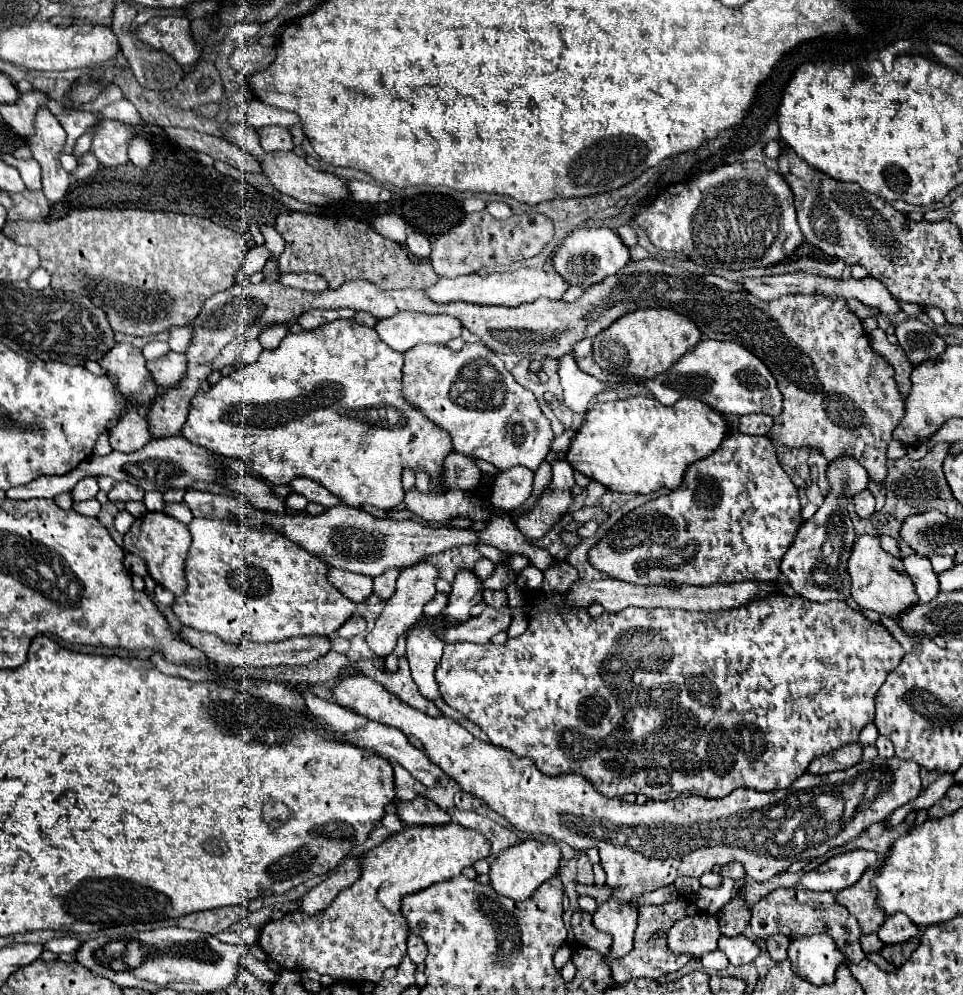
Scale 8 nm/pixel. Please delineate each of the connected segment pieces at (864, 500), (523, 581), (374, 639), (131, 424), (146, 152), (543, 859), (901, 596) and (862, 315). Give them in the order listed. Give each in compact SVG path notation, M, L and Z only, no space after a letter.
M869 490L859 492L853 498L853 504L855 504L855 512L857 512L859 518L869 518L875 512L875 498L873 498L873 494Z
M529 564L519 576L517 576L517 584L525 590L539 590L543 582L543 572L539 568L535 568L533 564Z
M419 562L417 566L409 566L409 568L401 570L401 576L397 578L395 594L385 602L383 612L377 618L373 630L365 636L369 650L377 656L379 662L385 662L385 658L389 654L393 654L393 650L397 646L397 638L401 634L405 634L423 616L423 606L429 600L433 600L433 596L435 596L435 580L437 580L437 570L427 562Z
M131 408L113 428L111 428L111 446L119 452L137 452L141 450L149 440L149 422L145 416L141 416L135 408Z
M131 138L127 154L135 166L147 166L153 158L153 146L145 138Z
M523 840L515 846L505 848L499 856L491 860L489 880L497 894L513 898L513 900L527 900L545 880L557 874L561 860L561 850L555 842L541 842L541 840Z
M863 534L863 536L857 538L857 542L851 548L851 556L849 556L849 562L847 562L847 572L851 576L851 598L861 608L869 608L869 610L875 610L875 612L881 612L885 616L895 618L905 608L909 608L917 602L915 586L913 586L911 578L905 574L905 570L901 566L901 560L887 554L881 548L879 538L875 538L875 536L865 536Z
M847 300L847 304L849 304L849 308L851 308L851 312L859 318L859 320L865 320L865 318L869 318L869 316L879 316L879 310L877 308L871 308L871 306L865 306L865 304L861 304L859 300Z

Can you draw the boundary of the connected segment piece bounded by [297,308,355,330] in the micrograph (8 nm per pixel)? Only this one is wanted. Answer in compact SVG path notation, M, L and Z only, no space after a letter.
M341 308L341 310L309 310L305 314L301 314L301 318L297 320L301 324L303 330L315 330L327 322L333 322L337 318L353 318L355 310L349 308Z

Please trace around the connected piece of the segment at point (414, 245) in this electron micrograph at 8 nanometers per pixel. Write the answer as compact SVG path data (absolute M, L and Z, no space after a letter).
M411 232L407 236L407 250L419 258L429 258L431 254L431 242L423 236L423 234L417 234L417 232Z

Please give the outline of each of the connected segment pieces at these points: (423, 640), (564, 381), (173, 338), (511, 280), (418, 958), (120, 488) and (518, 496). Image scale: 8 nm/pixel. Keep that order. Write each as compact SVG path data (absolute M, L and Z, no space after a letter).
M425 626L417 632L411 632L407 638L407 660L411 666L411 674L419 692L427 700L441 698L437 682L435 682L435 668L443 654L443 642L433 634L431 626Z
M565 354L557 360L557 374L561 378L561 386L563 386L563 396L565 396L565 404L573 410L573 412L587 412L591 398L607 392L607 390L617 390L621 386L627 386L627 380L617 380L617 382L601 382L599 378L585 374L575 358L571 354Z
M173 326L173 328L169 328L169 348L173 350L173 352L185 352L187 350L187 346L189 346L189 342L191 342L191 326L185 326L185 328L177 328L177 326Z
M519 268L513 272L503 272L503 274L489 274L481 278L479 274L467 274L467 276L457 276L457 278L439 278L439 282L425 292L433 302L437 304L447 304L447 302L471 302L471 304L493 304L493 306L521 306L525 302L533 302L537 298L551 298L551 300L561 300L563 294L567 292L569 282L561 278L553 268L543 270L543 268Z
M409 934L409 938L407 938L407 956L411 958L411 962L413 962L415 966L423 964L423 960L425 960L425 956L427 956L427 946L425 946L425 942L423 942L421 938L417 938L415 934Z
M115 482L111 492L109 492L109 500L115 502L115 500L121 500L121 502L127 502L127 500L143 500L143 494L145 490L129 484L129 482Z
M515 466L511 470L501 472L491 486L493 490L491 508L495 512L519 508L531 496L533 478L535 478L535 472L523 466Z

